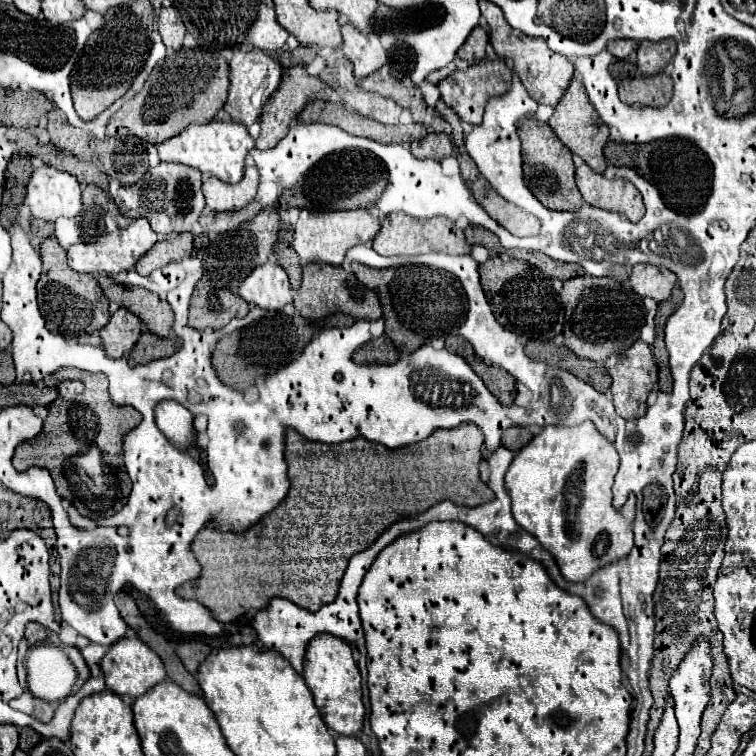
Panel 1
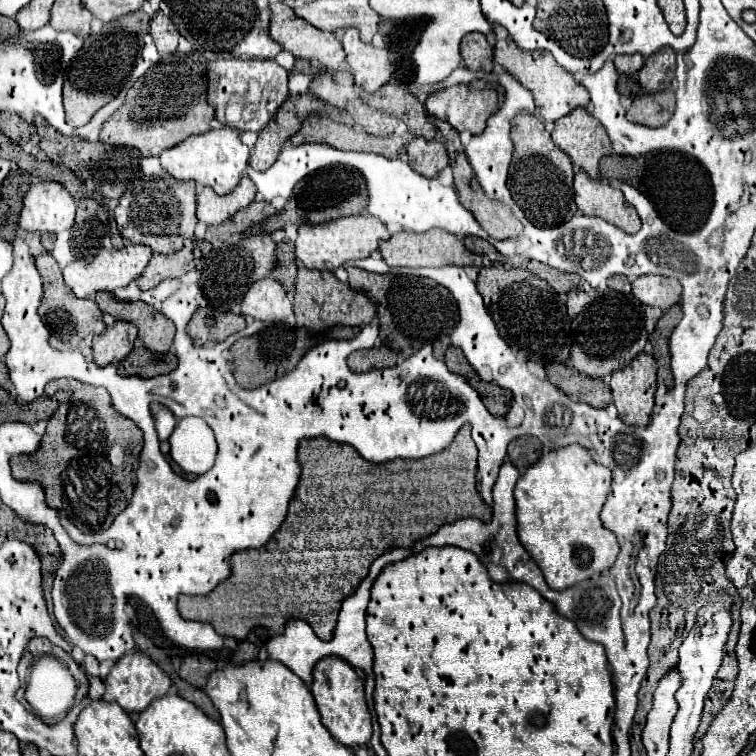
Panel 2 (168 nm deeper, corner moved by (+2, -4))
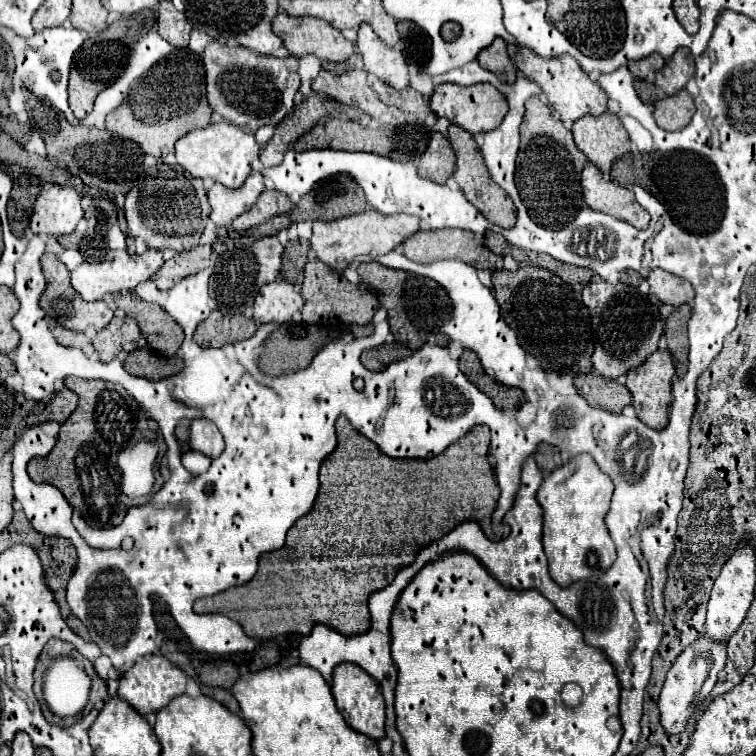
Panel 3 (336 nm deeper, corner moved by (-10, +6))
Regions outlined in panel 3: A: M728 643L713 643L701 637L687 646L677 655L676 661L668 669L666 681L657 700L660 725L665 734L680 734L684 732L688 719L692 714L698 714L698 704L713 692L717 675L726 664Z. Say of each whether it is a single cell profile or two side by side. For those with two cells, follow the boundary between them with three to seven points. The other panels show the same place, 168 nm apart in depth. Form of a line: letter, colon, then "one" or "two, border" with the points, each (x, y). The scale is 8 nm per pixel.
A: one

